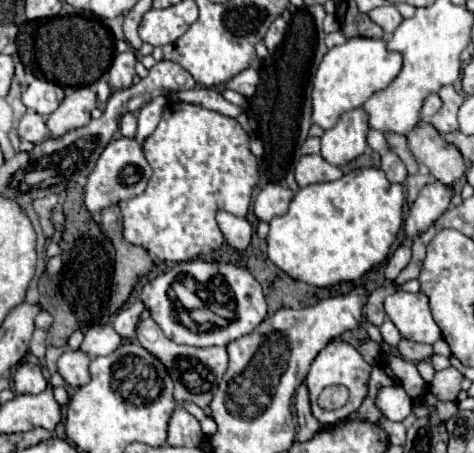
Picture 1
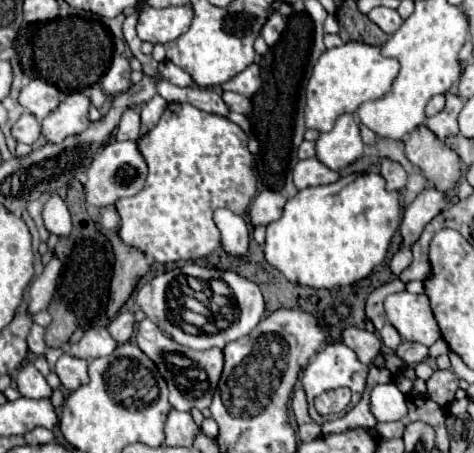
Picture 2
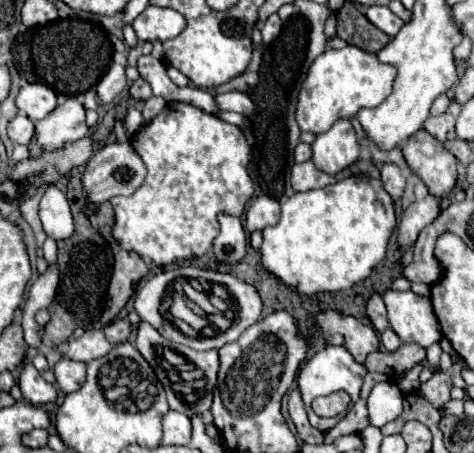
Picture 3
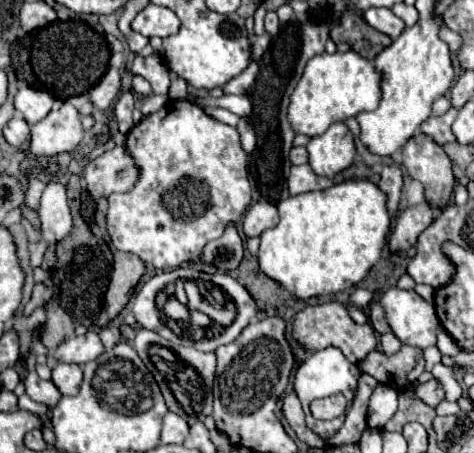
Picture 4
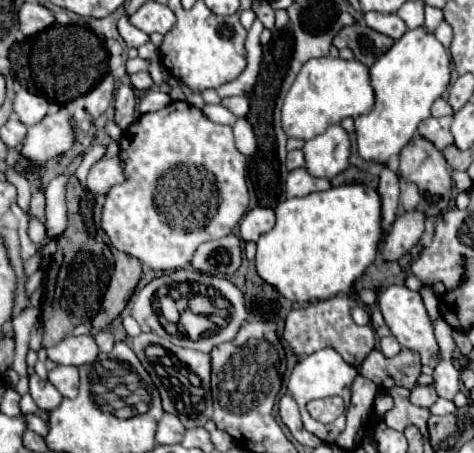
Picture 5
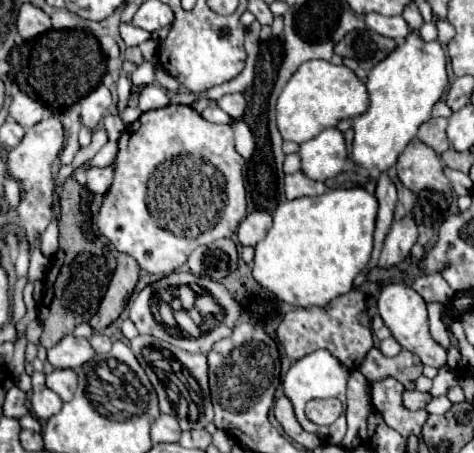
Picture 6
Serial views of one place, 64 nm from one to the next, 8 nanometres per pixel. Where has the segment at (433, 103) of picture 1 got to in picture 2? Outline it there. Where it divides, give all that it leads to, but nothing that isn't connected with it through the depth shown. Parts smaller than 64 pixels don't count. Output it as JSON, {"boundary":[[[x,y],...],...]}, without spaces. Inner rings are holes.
{"boundary":[[[438,94],[438,96],[434,96],[434,98],[428,102],[426,116],[434,116],[434,114],[438,114],[440,110],[444,110],[444,104],[446,104],[446,96],[444,96],[444,94]]]}

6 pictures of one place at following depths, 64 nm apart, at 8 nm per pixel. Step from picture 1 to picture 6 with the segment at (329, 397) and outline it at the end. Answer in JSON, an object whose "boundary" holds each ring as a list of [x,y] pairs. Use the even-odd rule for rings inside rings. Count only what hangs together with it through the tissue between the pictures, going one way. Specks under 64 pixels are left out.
{"boundary":[[[310,400],[306,404],[306,416],[318,426],[330,426],[342,414],[340,400]]]}

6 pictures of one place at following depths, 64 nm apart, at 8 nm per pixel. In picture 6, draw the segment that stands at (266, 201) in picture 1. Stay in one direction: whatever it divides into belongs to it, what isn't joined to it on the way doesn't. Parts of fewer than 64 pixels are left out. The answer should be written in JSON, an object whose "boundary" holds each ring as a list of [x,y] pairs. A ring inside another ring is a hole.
{"boundary":[[[252,212],[238,226],[236,232],[238,242],[242,246],[256,246],[266,236],[270,226],[272,226],[272,218],[268,212]]]}

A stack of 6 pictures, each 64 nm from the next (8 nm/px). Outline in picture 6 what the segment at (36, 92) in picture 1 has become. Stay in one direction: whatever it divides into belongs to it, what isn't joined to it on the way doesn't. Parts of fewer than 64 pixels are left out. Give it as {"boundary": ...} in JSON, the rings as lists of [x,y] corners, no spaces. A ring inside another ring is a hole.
{"boundary":[[[20,92],[20,94],[16,94],[16,96],[12,98],[12,104],[10,104],[10,108],[8,108],[8,114],[10,114],[20,126],[30,128],[30,126],[34,126],[34,124],[38,124],[38,122],[42,120],[42,116],[46,114],[46,108],[44,108],[40,102],[32,100],[32,98],[28,98],[28,96],[24,96],[24,94]]]}

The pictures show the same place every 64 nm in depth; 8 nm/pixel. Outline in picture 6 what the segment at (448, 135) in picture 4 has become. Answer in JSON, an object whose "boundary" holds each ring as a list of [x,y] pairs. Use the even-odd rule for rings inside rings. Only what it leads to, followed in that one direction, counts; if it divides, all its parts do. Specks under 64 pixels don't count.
{"boundary":[[[430,118],[428,122],[424,122],[418,130],[418,140],[424,142],[426,146],[430,146],[436,154],[442,154],[450,148],[448,138],[446,138],[446,118]]]}

